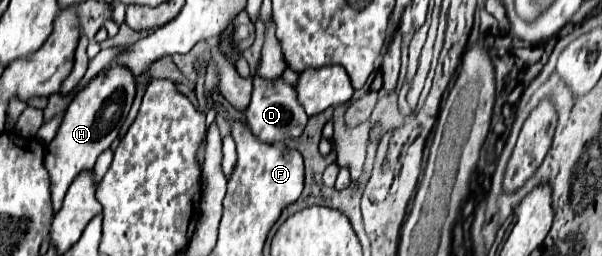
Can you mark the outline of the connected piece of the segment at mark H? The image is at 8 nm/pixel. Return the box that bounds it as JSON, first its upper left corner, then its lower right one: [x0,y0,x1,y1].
[44,64,136,212]

